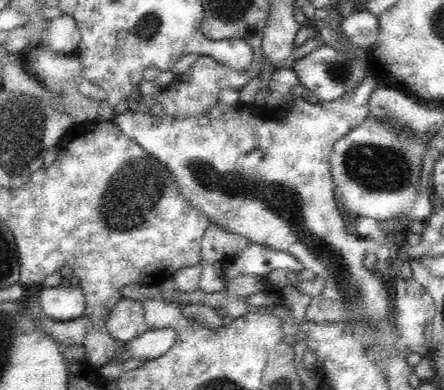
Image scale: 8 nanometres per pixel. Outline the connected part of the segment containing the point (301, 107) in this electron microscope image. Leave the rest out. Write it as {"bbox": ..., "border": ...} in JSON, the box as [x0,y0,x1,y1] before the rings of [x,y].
{"bbox":[111,74,390,322],"border":[[[369,74],[364,76],[364,80],[360,84],[356,84],[354,90],[344,92],[340,98],[332,101],[319,101],[317,104],[308,102],[304,96],[294,96],[290,102],[284,102],[272,108],[262,108],[255,103],[245,103],[238,101],[232,105],[214,104],[210,110],[194,114],[194,116],[178,116],[178,118],[170,118],[165,114],[161,116],[150,114],[149,112],[132,112],[130,108],[122,113],[115,114],[111,121],[120,127],[120,130],[132,140],[135,140],[147,153],[153,154],[170,172],[170,176],[174,177],[174,182],[178,184],[178,192],[186,197],[186,200],[194,209],[204,213],[206,218],[210,219],[210,223],[224,229],[228,232],[237,234],[246,238],[249,242],[267,246],[275,251],[282,251],[290,254],[298,262],[302,263],[303,268],[310,268],[315,276],[323,276],[325,278],[324,288],[318,296],[312,297],[311,303],[307,307],[304,320],[310,322],[386,322],[390,306],[388,306],[388,294],[384,290],[384,280],[376,274],[372,274],[363,265],[366,256],[366,248],[370,248],[368,244],[364,244],[364,235],[352,235],[346,230],[345,213],[337,207],[337,199],[335,198],[335,185],[331,176],[330,168],[330,152],[332,146],[338,138],[342,138],[348,134],[350,130],[357,127],[365,118],[370,117],[370,109],[368,106],[370,95],[374,92],[379,82]]]}

